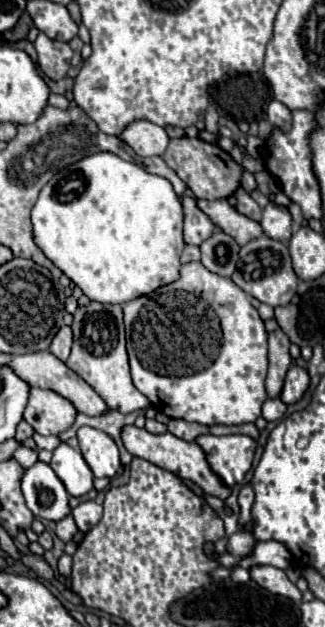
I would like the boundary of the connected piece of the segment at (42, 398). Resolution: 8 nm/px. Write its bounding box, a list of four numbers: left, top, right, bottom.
[23,388,77,436]

